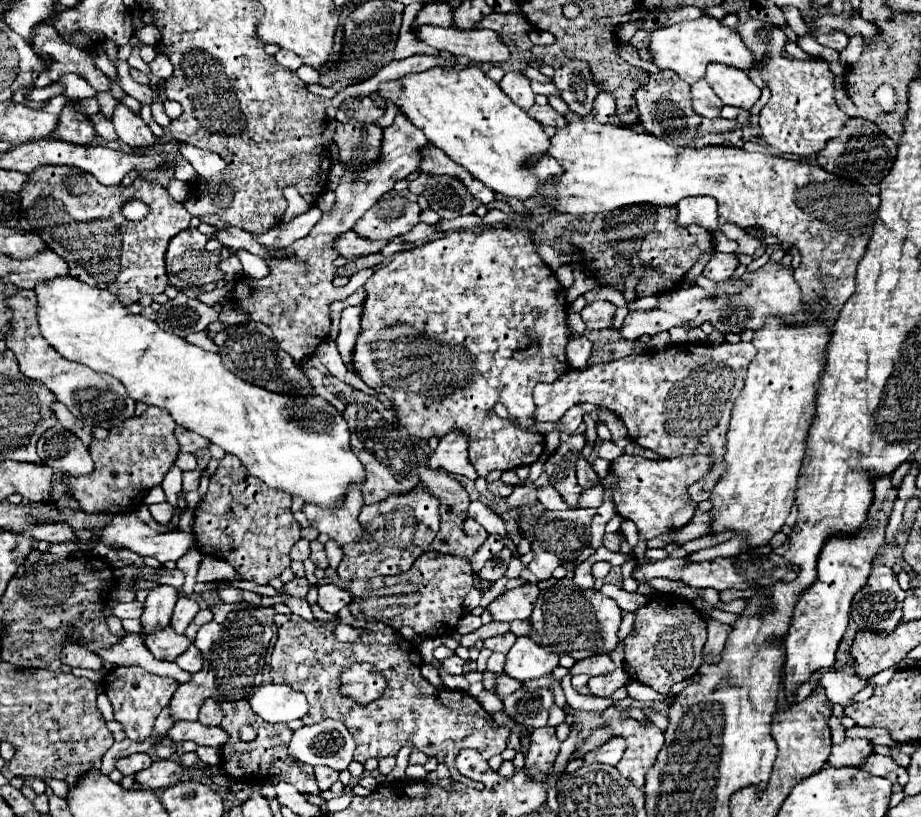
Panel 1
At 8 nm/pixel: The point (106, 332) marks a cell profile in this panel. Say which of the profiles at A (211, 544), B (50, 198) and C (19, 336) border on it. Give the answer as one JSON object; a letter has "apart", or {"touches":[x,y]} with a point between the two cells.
{"A":{"touches":[256,477]},"B":{"touches":[99,288]},"C":{"touches":[75,360]}}

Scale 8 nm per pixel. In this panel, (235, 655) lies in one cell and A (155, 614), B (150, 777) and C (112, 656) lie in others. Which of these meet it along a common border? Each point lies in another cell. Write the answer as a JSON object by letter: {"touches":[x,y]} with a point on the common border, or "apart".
{"A":"apart","B":"apart","C":{"touches":[187,680]}}

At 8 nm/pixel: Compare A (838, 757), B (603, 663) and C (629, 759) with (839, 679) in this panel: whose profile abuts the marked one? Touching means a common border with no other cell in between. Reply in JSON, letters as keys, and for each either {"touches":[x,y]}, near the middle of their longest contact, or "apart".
{"A":"apart","B":"apart","C":"apart"}

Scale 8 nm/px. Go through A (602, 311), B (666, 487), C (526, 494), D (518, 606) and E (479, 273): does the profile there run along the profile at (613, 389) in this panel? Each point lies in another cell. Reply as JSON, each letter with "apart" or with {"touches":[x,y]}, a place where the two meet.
{"A":"apart","B":{"touches":[691,454]},"C":"apart","D":"apart","E":{"touches":[543,382]}}

